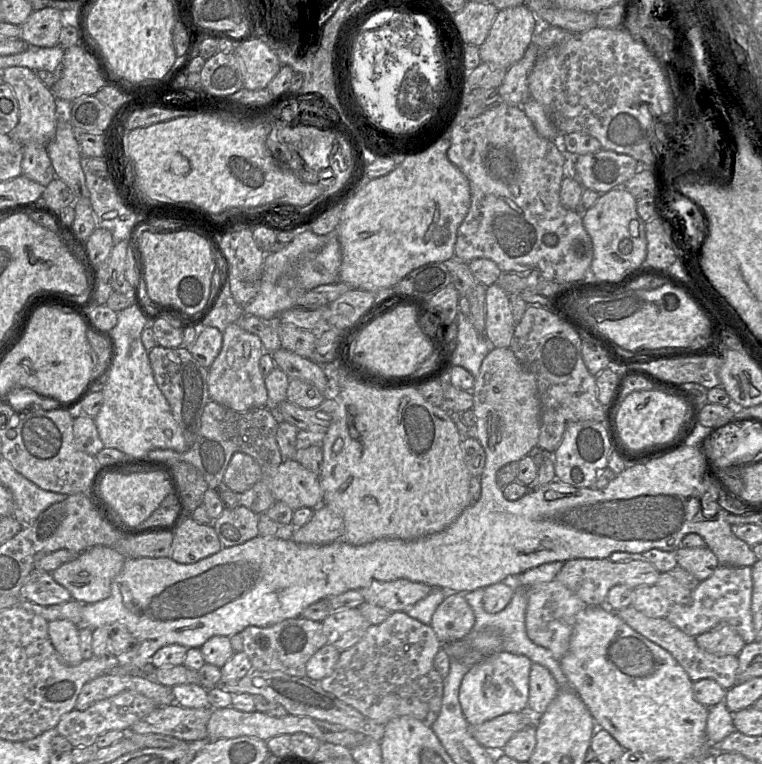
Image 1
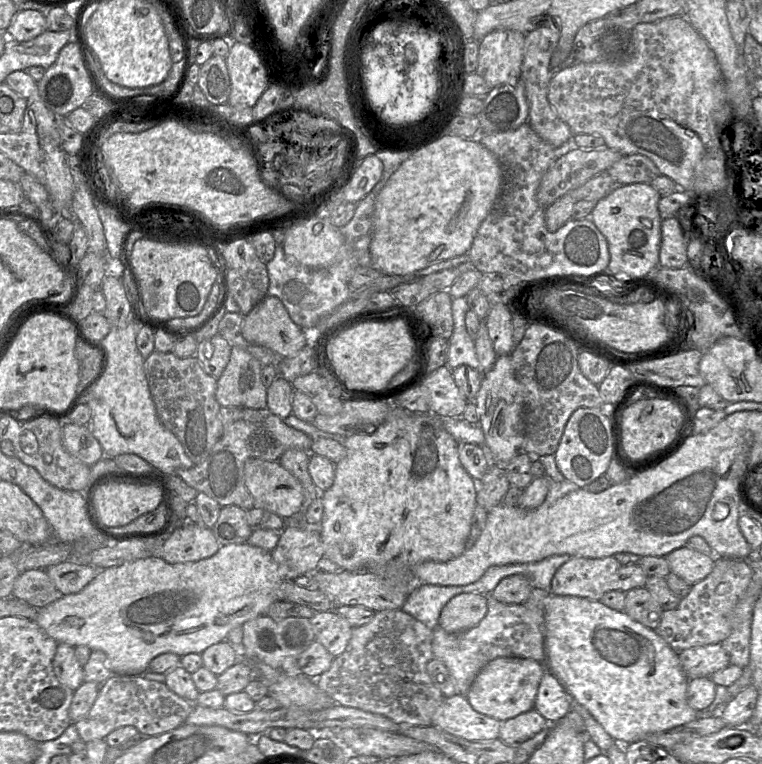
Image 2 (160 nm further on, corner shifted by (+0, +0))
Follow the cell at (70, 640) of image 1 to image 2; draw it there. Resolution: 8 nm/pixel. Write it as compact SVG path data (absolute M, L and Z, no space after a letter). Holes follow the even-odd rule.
M66 643L57 644L53 671L58 680L73 691L84 682L83 666L75 656L75 647Z

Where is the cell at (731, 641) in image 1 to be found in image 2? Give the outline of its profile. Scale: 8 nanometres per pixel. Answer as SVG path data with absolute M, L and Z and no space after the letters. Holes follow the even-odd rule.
M721 643L696 646L679 652L684 672L689 680L708 677L730 665L730 657Z

